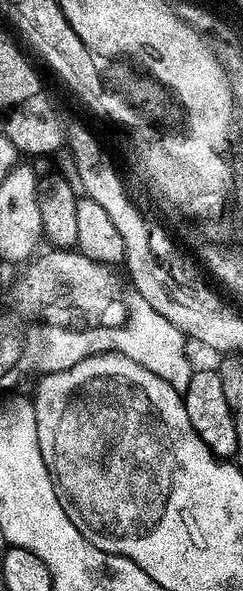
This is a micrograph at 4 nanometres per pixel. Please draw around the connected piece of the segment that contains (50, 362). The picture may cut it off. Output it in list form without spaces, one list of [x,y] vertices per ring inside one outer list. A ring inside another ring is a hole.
[[[133,293],[126,306],[128,322],[124,328],[92,328],[84,332],[63,325],[46,326],[38,335],[29,335],[26,350],[18,360],[18,369],[26,370],[30,376],[61,372],[72,369],[90,357],[115,354],[130,358],[139,365],[158,375],[178,393],[189,390],[194,365],[188,354],[187,337],[167,318],[152,308],[151,304],[137,293]]]

